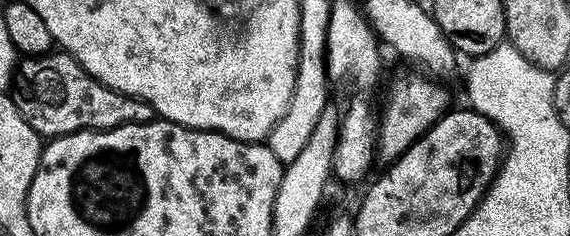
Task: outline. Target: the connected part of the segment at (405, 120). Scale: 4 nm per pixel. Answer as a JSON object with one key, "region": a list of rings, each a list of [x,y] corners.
{"region":[[[401,71],[385,91],[385,108],[379,111],[379,122],[375,127],[375,155],[378,160],[394,161],[400,158],[412,143],[450,110],[449,91],[441,84],[444,82],[428,74],[420,74]]]}

